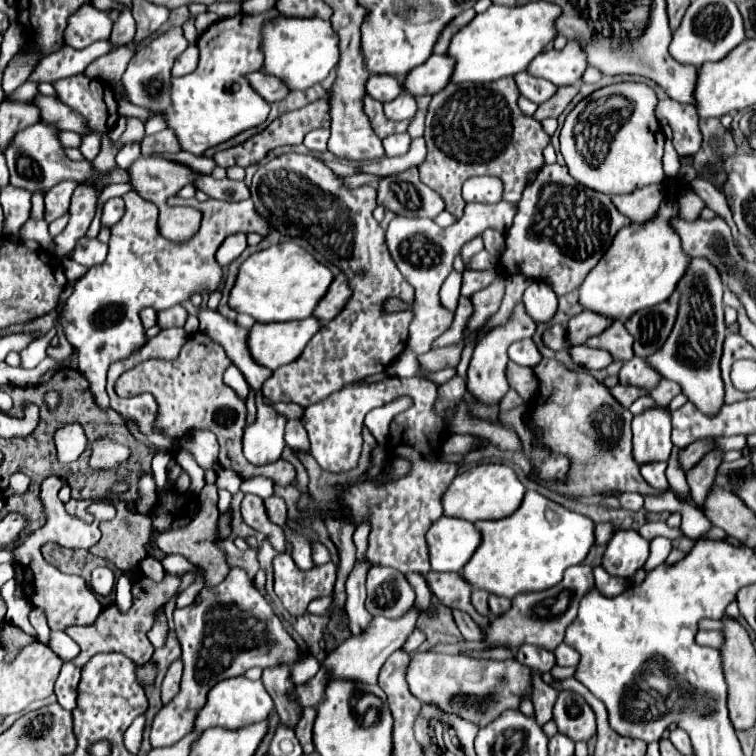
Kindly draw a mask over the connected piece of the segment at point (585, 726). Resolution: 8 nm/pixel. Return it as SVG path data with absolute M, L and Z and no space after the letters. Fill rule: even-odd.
M560 692L560 698L554 706L554 722L558 726L558 732L566 734L574 742L588 742L596 734L596 716L592 708L586 704L586 700L580 694L574 692Z

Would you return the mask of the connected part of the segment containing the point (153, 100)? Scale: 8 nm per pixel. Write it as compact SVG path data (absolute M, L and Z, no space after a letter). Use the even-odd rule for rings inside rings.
M172 28L166 34L152 40L150 44L142 46L134 54L126 72L122 74L122 84L126 88L130 104L146 108L150 114L162 114L170 108L170 104L172 104L172 100L170 100L170 86L172 86L170 78L172 78L172 74L170 74L170 70L174 66L176 56L180 56L186 50L186 46L188 46L188 40L184 38L182 28Z

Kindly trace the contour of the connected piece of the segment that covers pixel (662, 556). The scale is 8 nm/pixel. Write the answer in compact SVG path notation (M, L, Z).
M656 536L652 542L650 542L650 558L644 566L646 572L650 572L654 566L660 566L666 562L668 554L672 550L672 542L668 538L662 538L662 536Z

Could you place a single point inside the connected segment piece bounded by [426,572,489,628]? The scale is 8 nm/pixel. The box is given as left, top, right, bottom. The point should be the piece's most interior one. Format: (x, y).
(453, 591)

